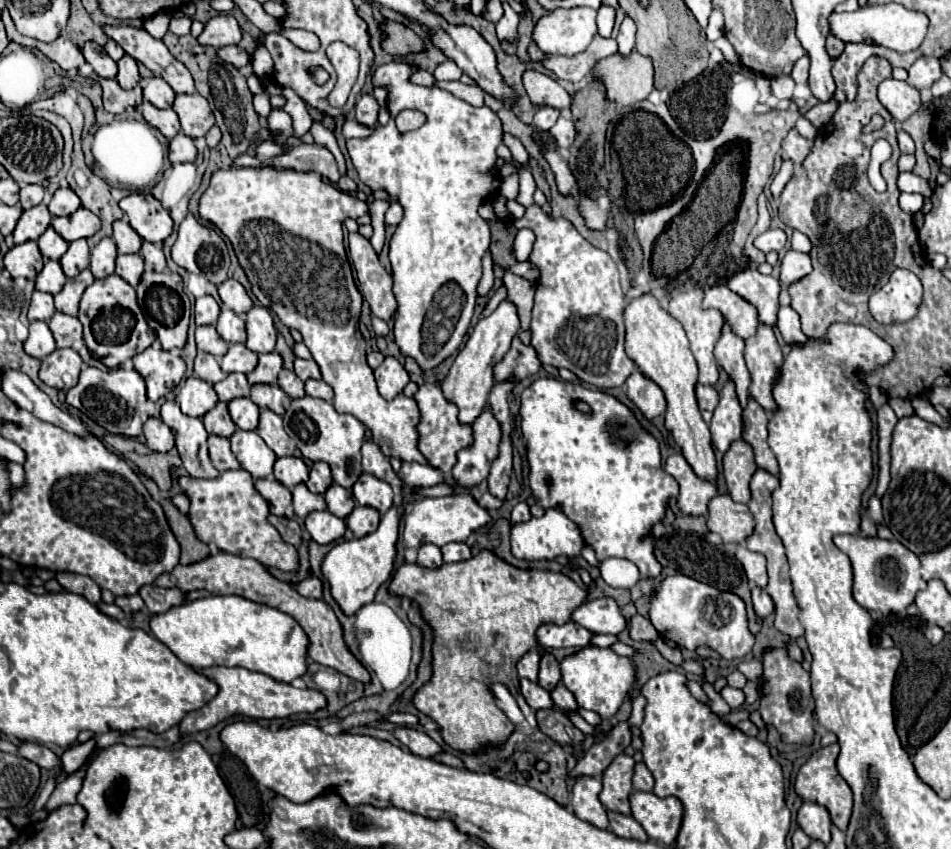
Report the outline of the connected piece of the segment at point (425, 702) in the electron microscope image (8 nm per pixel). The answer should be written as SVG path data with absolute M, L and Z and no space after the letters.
M481 551L477 557L461 563L443 563L437 569L425 569L417 563L401 565L391 579L391 593L409 597L419 603L423 617L435 629L433 645L433 679L415 695L415 707L441 725L441 735L447 745L467 755L477 755L489 745L501 745L515 731L509 717L497 707L493 683L507 687L509 677L517 677L515 663L531 649L535 649L535 631L541 623L563 625L571 613L585 601L587 591L577 587L573 579L551 571L523 571L517 569L491 551Z

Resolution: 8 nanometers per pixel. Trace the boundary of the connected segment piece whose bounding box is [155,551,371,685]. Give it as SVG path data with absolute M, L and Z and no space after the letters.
M217 553L217 555L211 555L207 557L205 561L199 561L199 563L193 563L193 565L177 565L170 573L164 573L160 575L155 581L155 585L163 588L172 588L174 584L172 582L171 575L175 575L175 587L179 587L181 591L193 591L193 589L205 589L213 595L221 593L221 595L239 595L239 597L245 597L245 599L251 599L255 603L263 603L263 605L269 605L269 607L275 607L287 615L291 615L303 629L305 633L309 635L309 657L325 667L331 667L363 685L371 683L371 675L369 671L357 661L357 657L347 649L345 645L345 639L343 639L343 627L335 615L335 611L325 603L325 601L319 601L319 599L307 599L307 597L301 597L297 593L295 587L291 587L289 583L285 581L279 581L275 579L259 561L255 559L243 559L243 557L237 557L237 555L231 555L231 553Z

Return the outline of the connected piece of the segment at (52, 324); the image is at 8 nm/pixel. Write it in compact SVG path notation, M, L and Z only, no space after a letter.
M55 313L49 319L49 329L57 341L57 347L71 347L71 343L79 337L83 337L81 333L81 323L77 317L65 315L65 313Z

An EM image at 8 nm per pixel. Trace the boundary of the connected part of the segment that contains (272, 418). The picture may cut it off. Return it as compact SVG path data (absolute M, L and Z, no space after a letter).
M261 409L257 433L259 433L259 435L263 437L263 441L275 451L277 457L293 455L293 451L295 451L295 441L285 433L285 429L283 429L283 419L281 419L279 415L275 415L273 411Z

